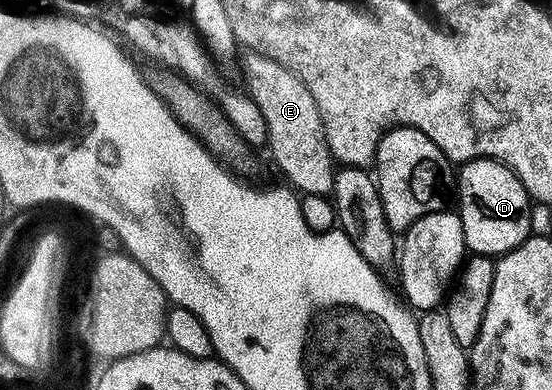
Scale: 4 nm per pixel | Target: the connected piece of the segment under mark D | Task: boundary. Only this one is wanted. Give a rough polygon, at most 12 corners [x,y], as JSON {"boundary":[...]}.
{"boundary":[[494,159],[457,171],[457,216],[474,256],[530,238],[531,200]]}

